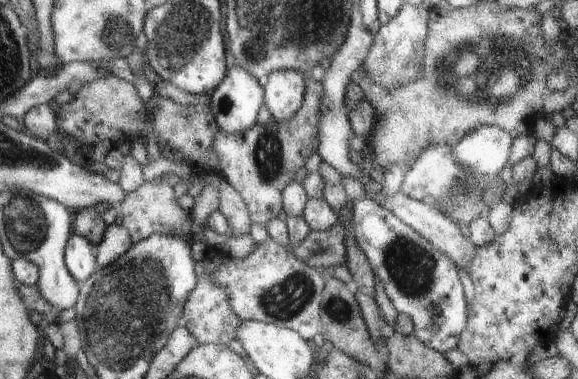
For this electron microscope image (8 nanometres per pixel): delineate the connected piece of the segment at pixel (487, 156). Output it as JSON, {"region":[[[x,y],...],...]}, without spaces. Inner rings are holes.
{"region":[[[481,126],[455,146],[453,154],[461,166],[477,166],[477,176],[497,176],[508,164],[512,138],[497,126]]]}

